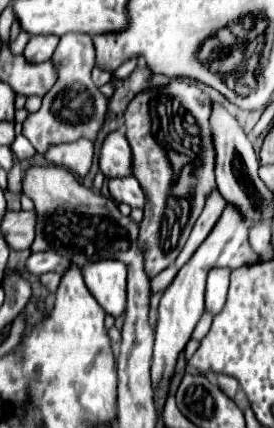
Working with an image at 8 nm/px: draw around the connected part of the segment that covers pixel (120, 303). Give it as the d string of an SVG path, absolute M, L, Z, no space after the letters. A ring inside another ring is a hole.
M115 259L95 261L83 267L87 289L95 295L97 303L113 317L126 310L127 267Z

